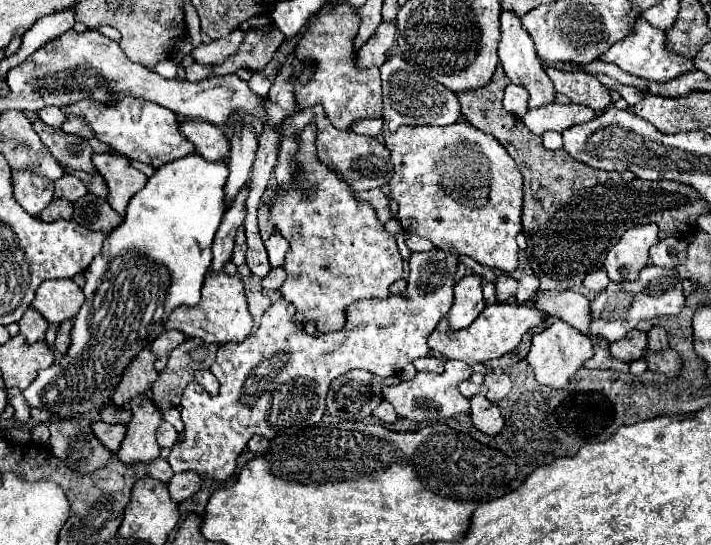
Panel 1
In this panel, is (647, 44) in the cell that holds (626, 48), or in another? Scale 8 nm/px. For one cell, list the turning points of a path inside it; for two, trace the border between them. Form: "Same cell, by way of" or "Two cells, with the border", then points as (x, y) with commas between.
Same cell, by way of (636, 46)

